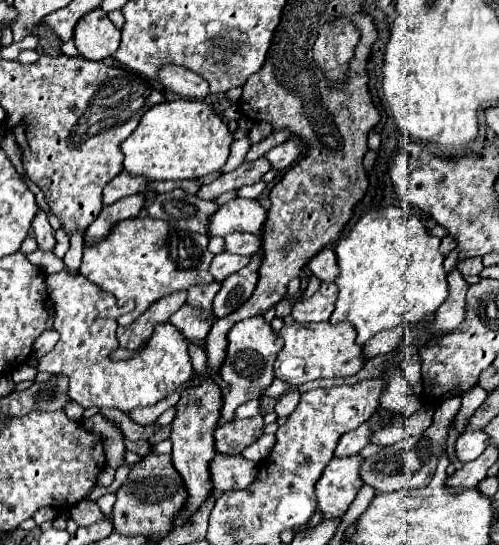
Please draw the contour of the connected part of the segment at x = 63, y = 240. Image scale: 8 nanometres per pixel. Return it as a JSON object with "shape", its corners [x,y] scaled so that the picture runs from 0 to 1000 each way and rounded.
{"shape":[[[120,420],[120,426],[110,428],[110,437],[112,453],[108,457],[108,466],[124,475],[130,470],[128,459],[136,461],[140,453],[140,435],[128,428],[126,420]]]}

